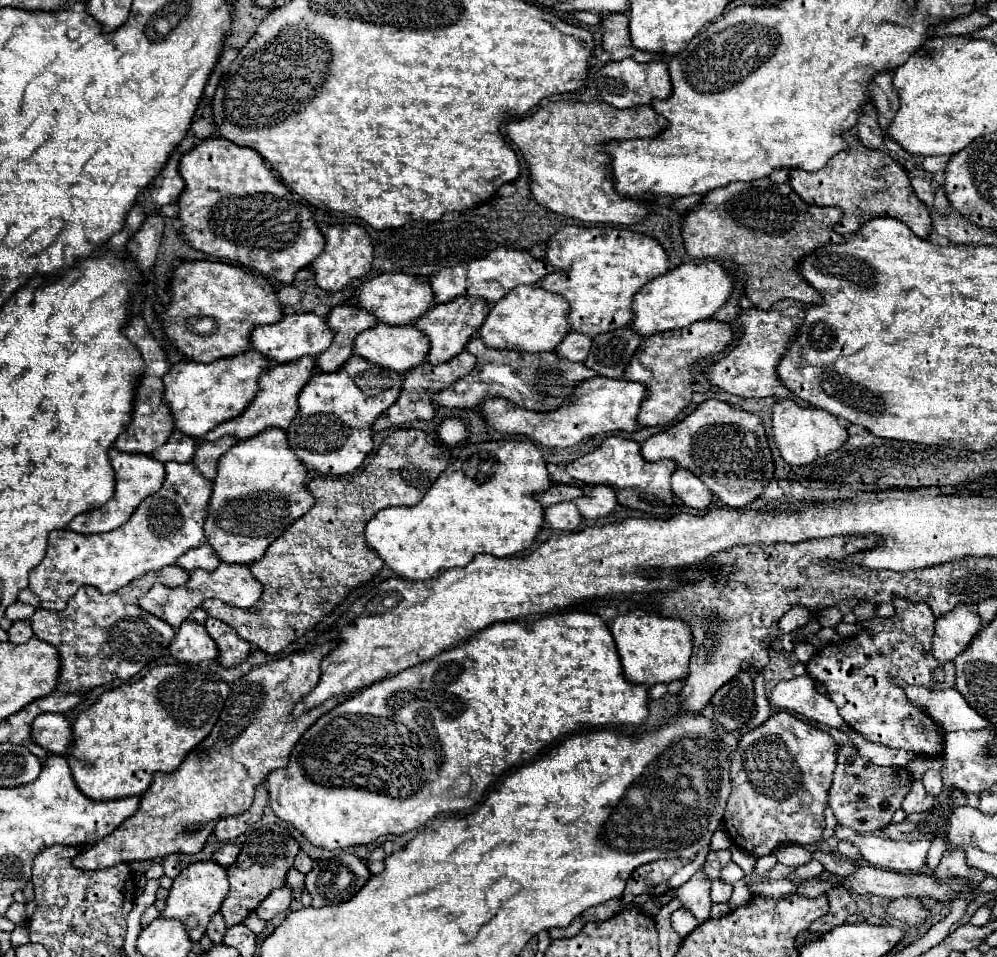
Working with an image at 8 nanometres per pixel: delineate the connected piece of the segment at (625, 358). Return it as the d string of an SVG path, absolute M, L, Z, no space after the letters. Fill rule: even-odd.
M617 328L593 338L591 352L585 360L589 368L595 368L601 376L623 378L627 364L641 344L641 336L631 328Z

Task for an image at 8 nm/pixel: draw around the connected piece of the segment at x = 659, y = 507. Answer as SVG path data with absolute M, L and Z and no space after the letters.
M607 436L603 444L591 454L579 456L567 466L567 474L587 482L587 484L605 484L617 492L617 500L621 506L651 514L663 516L675 506L675 494L671 490L669 478L677 470L677 464L671 460L647 462L641 456L641 444L635 440L625 440L619 436Z

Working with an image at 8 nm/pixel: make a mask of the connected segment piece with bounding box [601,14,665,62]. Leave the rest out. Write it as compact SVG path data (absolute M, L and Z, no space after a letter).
M607 14L601 26L603 26L603 50L607 50L613 60L623 60L629 56L639 62L665 60L665 56L661 54L649 54L633 48L629 36L629 18L625 14Z

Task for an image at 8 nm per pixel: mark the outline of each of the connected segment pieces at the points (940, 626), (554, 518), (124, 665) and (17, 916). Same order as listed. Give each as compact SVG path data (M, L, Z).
M959 604L959 608L939 616L935 620L935 633L931 640L935 660L941 664L951 662L955 656L967 650L979 630L979 616L975 616L975 612L971 612L971 608L965 604Z
M563 502L555 504L545 510L545 522L549 522L555 530L563 532L575 532L577 526L581 524L581 514L573 502Z
M165 566L157 572L147 572L141 578L133 580L131 584L127 584L127 588L121 588L119 592L111 592L111 594L101 594L99 590L91 588L91 586L83 586L79 588L79 592L67 602L67 608L55 612L55 610L43 610L37 608L35 614L31 616L31 624L33 624L33 632L39 640L45 640L49 644L53 644L59 650L61 656L61 678L57 684L57 690L63 694L83 694L89 692L97 686L103 686L107 682L113 682L115 678L127 680L133 678L135 674L139 674L147 664L151 664L153 660L161 660L169 654L169 644L175 636L175 630L163 622L161 618L145 612L139 608L137 600L155 584L165 584L165 586L183 586L189 580L189 572L185 572L179 566Z
M13 902L11 908L5 912L5 916L15 922L15 924L23 924L27 920L27 912L25 912L25 904L19 904L19 902Z

